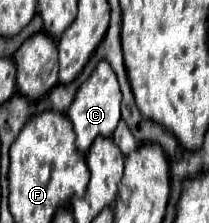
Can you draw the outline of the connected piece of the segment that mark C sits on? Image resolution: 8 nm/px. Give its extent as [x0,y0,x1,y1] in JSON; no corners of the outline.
[68,60,122,152]

